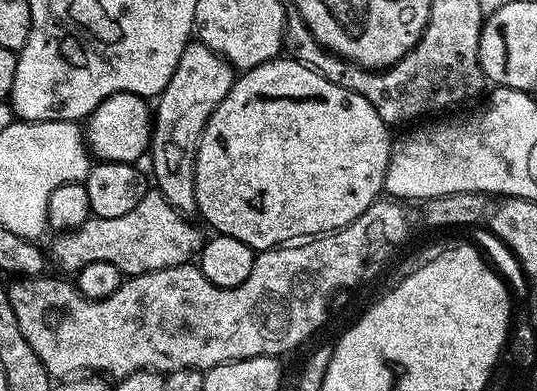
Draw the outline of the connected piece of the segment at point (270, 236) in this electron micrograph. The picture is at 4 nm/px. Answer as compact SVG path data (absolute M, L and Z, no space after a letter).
M277 58L270 62L262 62L262 66L241 71L230 86L230 94L226 94L226 98L218 102L214 114L210 114L196 151L194 190L196 191L196 212L198 216L201 216L199 219L205 225L208 223L213 228L211 230L213 233L238 238L238 242L246 242L246 246L250 246L256 252L266 252L270 248L288 246L305 238L315 238L345 228L384 192L384 179L393 146L393 141L388 140L388 132L390 132L389 125L385 124L384 119L376 113L374 106L370 106L370 102L362 98L362 94L354 94L330 82L321 72L316 72L313 68L298 63L297 60Z

